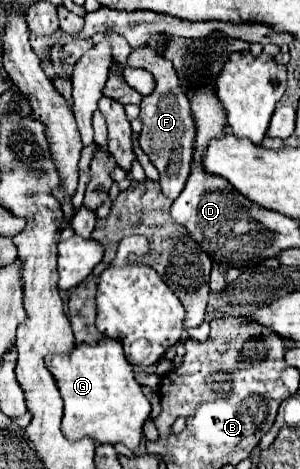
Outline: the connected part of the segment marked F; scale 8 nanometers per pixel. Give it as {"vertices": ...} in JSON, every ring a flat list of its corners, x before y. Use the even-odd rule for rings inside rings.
{"vertices":[[141,48,141,50,133,50,127,64,131,68,145,68,147,72,153,74,155,78,155,90,151,96,145,96,141,100,141,122,143,122,143,130,139,136,139,144,141,150,149,156,149,160,153,162,153,166,159,170,159,184,161,190,167,198,175,200,183,186,185,180,189,176,189,168,191,168,191,156,193,156,193,140,195,140,195,122,191,116,191,108,189,108,189,100,185,96,185,92,181,90,177,72,171,64,171,60,163,58,157,50,151,48]]}

